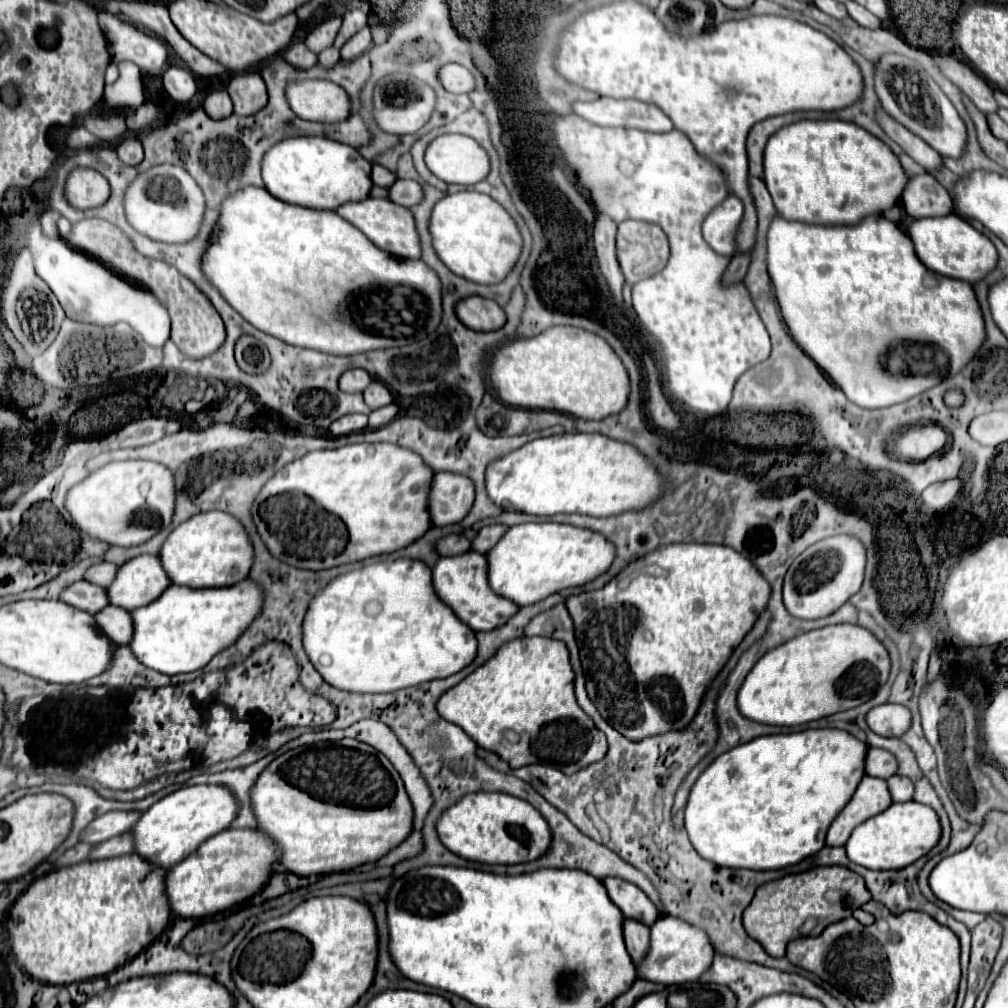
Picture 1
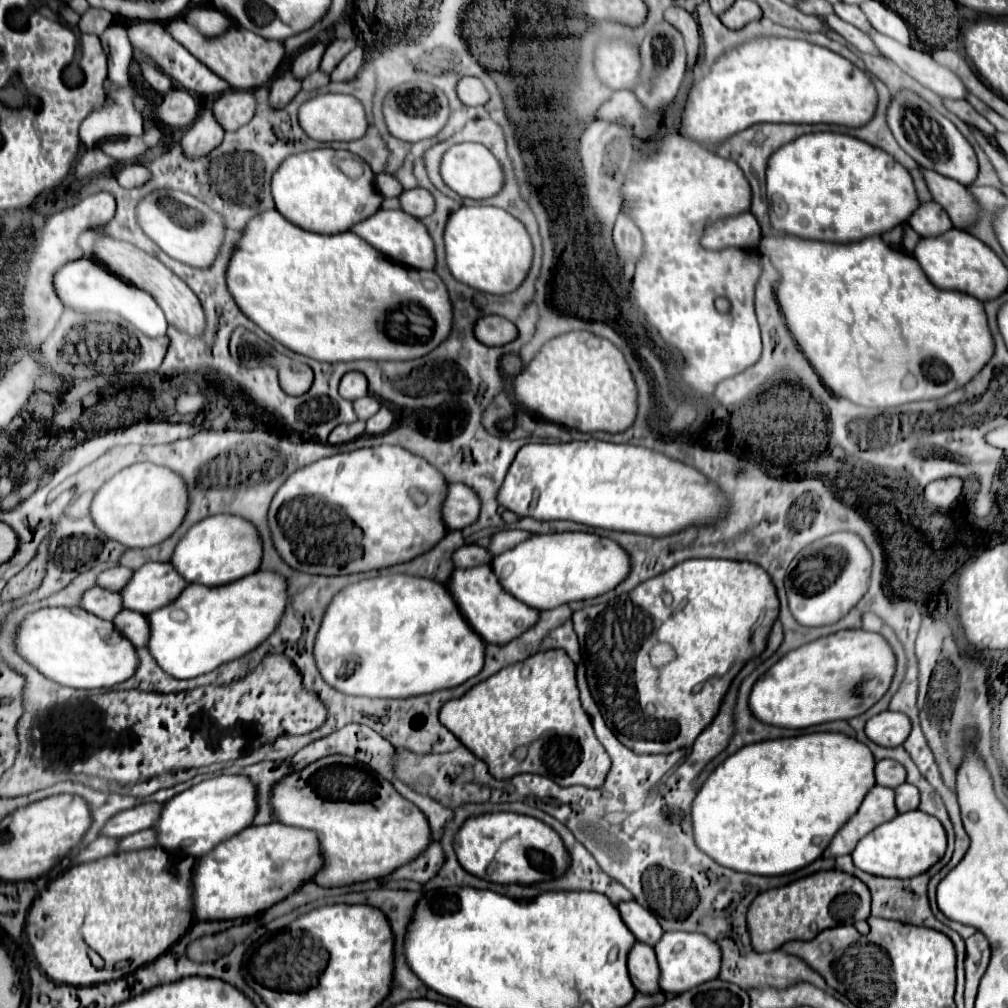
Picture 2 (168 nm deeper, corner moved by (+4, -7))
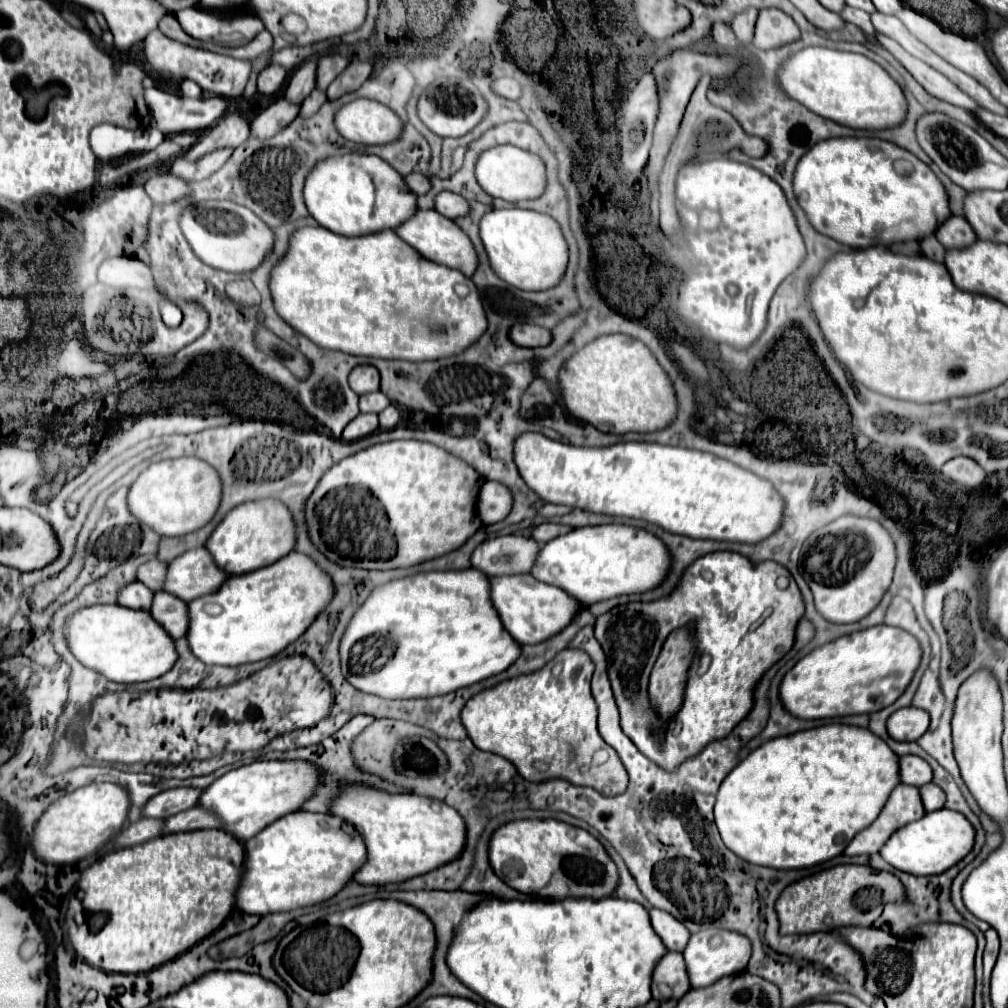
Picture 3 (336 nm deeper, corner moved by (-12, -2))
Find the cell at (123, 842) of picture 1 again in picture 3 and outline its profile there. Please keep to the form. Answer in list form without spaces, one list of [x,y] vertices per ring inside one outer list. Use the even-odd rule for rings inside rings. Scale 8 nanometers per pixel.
[[[194,806],[190,810],[184,810],[176,816],[166,818],[164,834],[168,834],[168,832],[188,832],[188,830],[200,830],[200,828],[216,828],[216,816],[208,816],[208,812]]]

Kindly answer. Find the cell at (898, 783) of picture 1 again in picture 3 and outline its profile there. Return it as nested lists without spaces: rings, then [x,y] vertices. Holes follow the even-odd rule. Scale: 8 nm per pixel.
[[[934,782],[924,784],[924,786],[920,788],[920,796],[922,796],[922,802],[924,802],[926,812],[932,812],[932,810],[940,810],[940,808],[944,808],[946,794],[944,794],[944,790],[938,788]]]

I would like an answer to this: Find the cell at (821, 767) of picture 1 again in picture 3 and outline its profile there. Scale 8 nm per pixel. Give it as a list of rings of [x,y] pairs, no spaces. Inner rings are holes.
[[[828,724],[768,740],[750,752],[722,782],[714,806],[724,844],[746,862],[790,870],[822,864],[842,854],[850,840],[882,812],[890,792],[900,784],[898,756],[868,728]]]

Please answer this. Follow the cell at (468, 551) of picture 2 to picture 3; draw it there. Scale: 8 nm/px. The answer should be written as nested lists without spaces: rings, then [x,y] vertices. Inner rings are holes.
[[[498,536],[482,542],[472,552],[472,566],[482,570],[486,576],[516,576],[528,574],[540,546],[536,540],[524,536]]]

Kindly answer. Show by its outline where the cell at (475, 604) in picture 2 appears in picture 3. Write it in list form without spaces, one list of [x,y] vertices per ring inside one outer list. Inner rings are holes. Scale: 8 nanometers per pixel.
[[[530,574],[520,576],[498,576],[490,578],[492,584],[492,602],[502,618],[504,628],[520,642],[520,644],[538,644],[548,640],[548,636],[556,636],[576,612],[580,612],[580,602],[574,596],[568,596],[562,588],[544,584]]]

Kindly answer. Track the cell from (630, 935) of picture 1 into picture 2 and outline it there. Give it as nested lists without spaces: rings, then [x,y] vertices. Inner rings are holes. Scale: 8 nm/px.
[[[636,941],[628,953],[628,973],[638,991],[656,993],[660,989],[658,987],[660,969],[656,965],[654,947],[644,945],[642,941]]]

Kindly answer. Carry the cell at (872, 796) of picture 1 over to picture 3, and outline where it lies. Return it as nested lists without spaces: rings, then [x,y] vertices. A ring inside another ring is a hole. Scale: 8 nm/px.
[[[898,784],[890,794],[880,816],[862,832],[854,836],[854,840],[846,846],[846,856],[860,854],[876,854],[888,842],[888,838],[902,826],[920,820],[926,814],[922,806],[922,798],[916,786]]]

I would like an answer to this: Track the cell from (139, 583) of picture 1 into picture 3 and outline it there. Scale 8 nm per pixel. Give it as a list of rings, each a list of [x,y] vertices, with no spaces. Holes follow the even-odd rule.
[[[194,548],[168,564],[164,590],[190,602],[216,592],[226,578],[228,574],[216,566],[206,548]]]

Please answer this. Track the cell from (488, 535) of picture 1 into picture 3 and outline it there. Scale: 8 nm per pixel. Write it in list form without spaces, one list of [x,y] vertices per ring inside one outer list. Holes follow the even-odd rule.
[[[540,524],[540,526],[534,528],[532,538],[534,538],[536,542],[542,542],[542,546],[544,546],[544,544],[550,542],[552,538],[564,536],[564,534],[568,534],[570,530],[572,530],[572,526],[566,526],[566,524]]]

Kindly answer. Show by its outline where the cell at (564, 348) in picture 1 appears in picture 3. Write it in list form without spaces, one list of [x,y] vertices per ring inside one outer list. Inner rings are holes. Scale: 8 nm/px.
[[[624,334],[600,336],[582,350],[578,350],[560,370],[560,390],[566,408],[580,420],[592,424],[600,432],[626,434],[626,432],[656,432],[664,430],[676,418],[676,392],[668,374],[654,360],[648,346]]]

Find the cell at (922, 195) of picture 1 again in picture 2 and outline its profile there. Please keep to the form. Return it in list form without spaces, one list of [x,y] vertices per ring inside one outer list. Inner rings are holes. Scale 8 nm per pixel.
[[[936,201],[920,203],[918,209],[910,215],[908,223],[920,237],[940,235],[940,233],[944,233],[944,231],[954,227],[950,217],[948,217],[948,213]]]

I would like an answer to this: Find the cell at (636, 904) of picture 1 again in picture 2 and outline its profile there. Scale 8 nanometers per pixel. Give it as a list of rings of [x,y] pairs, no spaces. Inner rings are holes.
[[[622,901],[616,905],[616,909],[620,911],[622,921],[626,923],[626,927],[634,933],[634,937],[642,943],[648,945],[656,945],[656,941],[662,937],[662,927],[658,925],[656,917],[652,913],[648,913],[648,909],[644,909],[640,903],[632,901]]]

